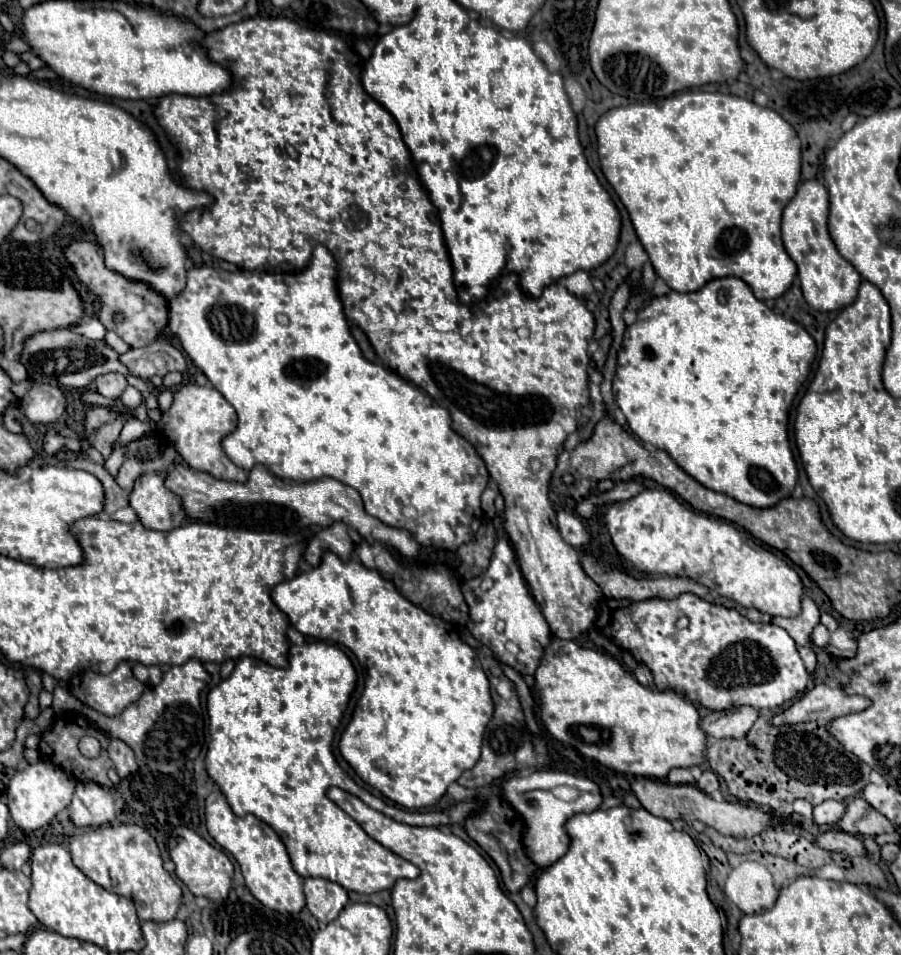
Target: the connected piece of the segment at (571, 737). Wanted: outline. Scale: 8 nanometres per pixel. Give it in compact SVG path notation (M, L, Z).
M551 638L535 672L535 694L541 708L541 722L561 744L579 750L583 756L603 764L609 770L633 776L667 778L671 768L689 768L705 762L705 732L699 728L695 704L683 700L677 692L659 692L643 688L613 656L601 650L581 648L573 640Z

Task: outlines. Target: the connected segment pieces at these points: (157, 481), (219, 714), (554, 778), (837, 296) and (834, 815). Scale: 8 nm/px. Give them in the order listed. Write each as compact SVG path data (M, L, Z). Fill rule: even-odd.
M157 472L143 474L135 480L129 506L137 512L139 522L149 530L165 532L177 528L185 518L181 498L165 488L163 476Z
M317 640L303 646L293 644L288 661L286 668L273 668L245 656L235 664L227 680L207 694L211 742L205 768L209 778L227 796L237 816L253 814L279 834L295 872L303 878L327 878L359 894L387 890L399 878L417 878L419 868L369 838L351 816L325 796L327 788L345 786L343 790L353 790L351 794L359 796L367 806L383 810L393 820L417 826L463 822L483 806L483 800L473 796L441 812L417 812L403 810L357 786L331 752L335 726L339 726L357 680L351 660L335 644Z
M537 770L527 776L511 776L501 784L501 792L503 792L503 800L507 800L507 804L511 804L511 808L515 808L523 816L525 820L523 846L527 848L527 856L531 856L531 862L535 862L541 868L551 866L555 860L559 860L567 852L569 836L563 830L565 820L579 812L593 812L601 804L599 786L593 780L575 776L563 770ZM561 784L575 786L577 790L581 790L581 794L571 802L559 800L551 790Z
M805 180L799 184L797 194L783 208L781 232L787 254L799 268L801 290L809 306L815 310L831 312L841 310L845 304L851 304L857 296L861 276L859 272L837 252L835 244L827 232L827 214L829 214L829 194L827 188L817 180Z
M825 800L823 804L817 804L813 808L813 820L815 824L835 824L845 812L845 806L841 802L835 802L835 800Z

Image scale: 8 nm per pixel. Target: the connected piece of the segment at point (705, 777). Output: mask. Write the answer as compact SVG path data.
M705 770L705 772L701 774L701 778L695 782L695 786L697 786L699 790L703 790L705 794L711 794L711 792L715 792L715 790L719 788L717 774L715 774L715 772L711 772L711 770Z

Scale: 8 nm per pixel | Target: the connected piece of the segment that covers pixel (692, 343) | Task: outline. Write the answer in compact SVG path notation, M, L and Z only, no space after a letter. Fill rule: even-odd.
M733 276L715 278L715 280L709 280L703 288L699 288L695 292L681 294L681 292L671 290L669 294L655 296L645 308L641 308L637 312L637 320L631 326L627 326L627 330L623 334L623 346L617 354L617 372L613 378L613 394L615 394L615 402L617 402L619 410L627 418L631 432L637 434L639 440L649 442L659 450L665 450L691 478L699 480L705 488L727 494L739 502L755 506L755 508L769 508L769 506L777 504L779 500L787 498L791 494L793 486L797 484L797 466L795 466L795 460L791 460L793 454L791 454L789 440L787 440L787 414L789 414L789 406L791 406L799 386L803 384L803 380L809 374L815 354L817 354L815 342L805 332L805 328L783 318L781 314L773 312L763 302L759 302L753 296L751 288L741 278L733 278ZM719 290L727 292L725 304L719 302Z

